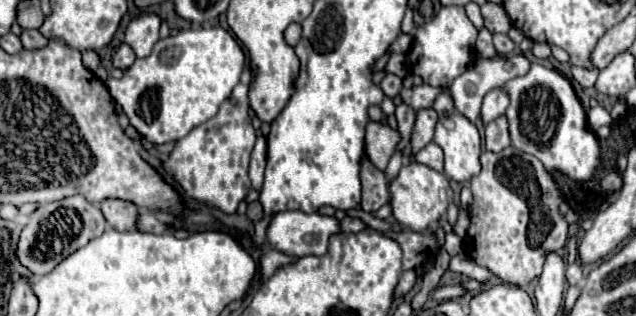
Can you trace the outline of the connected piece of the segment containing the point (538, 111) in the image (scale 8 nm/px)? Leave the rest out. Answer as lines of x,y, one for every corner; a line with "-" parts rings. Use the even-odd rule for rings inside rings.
531,64
525,76
505,82
501,90
509,96
505,118
509,122
509,134
515,148
539,158
551,174
561,172
577,182
593,178
601,162
599,140
587,126
587,114
571,82
561,72
541,64

